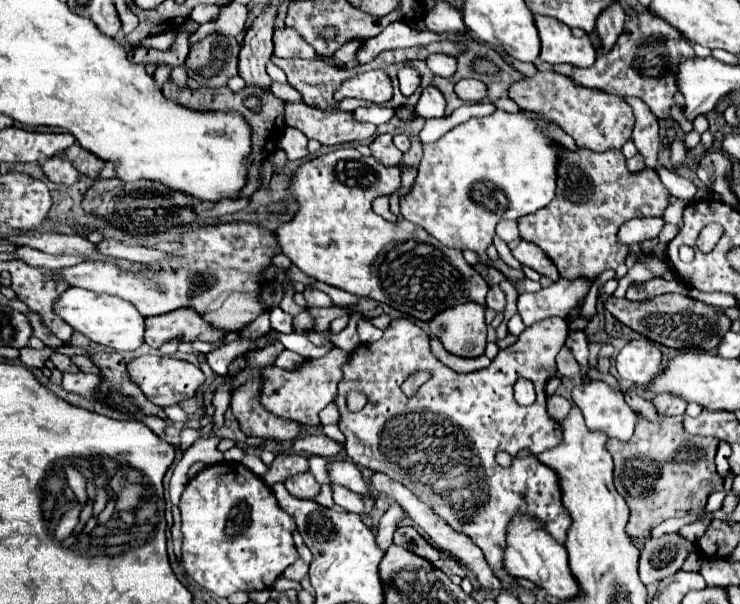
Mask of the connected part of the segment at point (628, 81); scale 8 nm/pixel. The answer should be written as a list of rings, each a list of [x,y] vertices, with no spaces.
[[[643,10],[625,22],[625,30],[611,52],[599,56],[591,68],[575,68],[569,78],[583,88],[641,98],[657,118],[671,118],[671,108],[675,106],[673,96],[679,92],[675,86],[675,66],[679,66],[679,58],[695,58],[693,46],[679,36],[679,30],[667,26],[661,18],[649,14],[649,10]]]

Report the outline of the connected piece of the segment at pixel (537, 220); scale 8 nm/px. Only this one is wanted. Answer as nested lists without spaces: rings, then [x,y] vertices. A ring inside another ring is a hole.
[[[577,148],[575,152],[571,152],[571,150],[563,150],[563,156],[561,156],[561,162],[559,162],[559,172],[557,172],[557,196],[555,196],[555,200],[549,204],[549,206],[545,206],[543,210],[537,210],[535,214],[529,214],[529,216],[523,216],[523,218],[519,218],[519,232],[521,232],[521,238],[523,240],[527,240],[527,242],[533,242],[533,244],[537,244],[551,260],[553,260],[553,264],[557,266],[557,270],[559,270],[559,276],[561,278],[565,278],[565,280],[575,280],[575,278],[589,278],[589,280],[595,280],[599,274],[603,274],[605,270],[615,270],[619,264],[623,264],[625,262],[625,258],[627,258],[627,254],[629,254],[629,246],[623,246],[621,242],[619,242],[619,238],[617,238],[617,232],[619,232],[619,226],[623,224],[623,222],[627,222],[627,220],[631,220],[631,218],[645,218],[645,216],[663,216],[663,212],[665,212],[665,208],[669,206],[669,190],[667,190],[667,194],[665,194],[665,186],[663,186],[663,182],[659,180],[659,176],[657,176],[657,172],[655,170],[641,170],[639,174],[631,174],[629,170],[627,170],[627,166],[625,166],[625,156],[619,152],[619,150],[607,150],[607,152],[591,152],[591,150],[583,150],[583,148]]]

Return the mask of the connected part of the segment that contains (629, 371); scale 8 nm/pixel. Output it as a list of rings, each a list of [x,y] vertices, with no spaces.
[[[641,338],[631,340],[621,354],[617,356],[617,372],[621,378],[633,382],[635,386],[649,386],[657,376],[661,368],[661,350],[655,342]]]

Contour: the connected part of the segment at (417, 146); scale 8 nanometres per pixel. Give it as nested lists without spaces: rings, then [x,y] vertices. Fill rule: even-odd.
[[[411,136],[411,142],[413,142],[413,146],[411,146],[411,150],[409,152],[405,152],[403,154],[403,158],[401,158],[401,168],[415,168],[415,166],[419,166],[419,160],[421,160],[421,142],[419,142],[419,138],[417,136]]]

